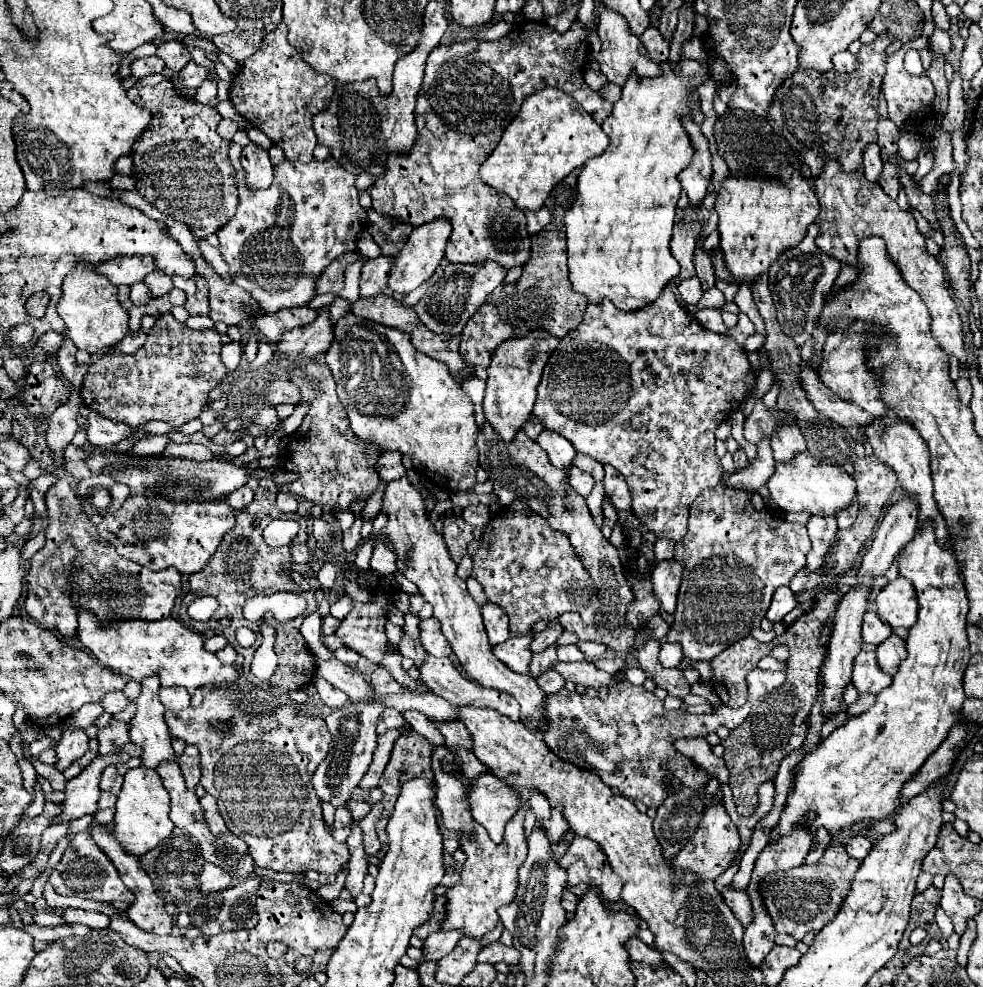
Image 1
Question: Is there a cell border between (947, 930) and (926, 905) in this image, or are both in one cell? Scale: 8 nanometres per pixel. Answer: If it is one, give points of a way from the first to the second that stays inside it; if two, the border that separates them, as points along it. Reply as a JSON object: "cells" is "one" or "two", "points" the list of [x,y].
{"cells":"two","points":[[940,905],[938,905],[938,908],[936,908],[935,912],[935,920],[942,932],[942,940],[940,942]]}

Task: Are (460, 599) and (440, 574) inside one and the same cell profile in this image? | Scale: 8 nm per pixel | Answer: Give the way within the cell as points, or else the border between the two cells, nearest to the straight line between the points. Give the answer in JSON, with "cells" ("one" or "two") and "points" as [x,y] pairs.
{"cells":"one","points":[[449,586]]}

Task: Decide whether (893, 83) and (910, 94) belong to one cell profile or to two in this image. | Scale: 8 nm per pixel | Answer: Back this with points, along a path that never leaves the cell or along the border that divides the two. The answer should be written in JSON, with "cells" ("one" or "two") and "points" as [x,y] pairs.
{"cells":"one","points":[[903,86]]}

